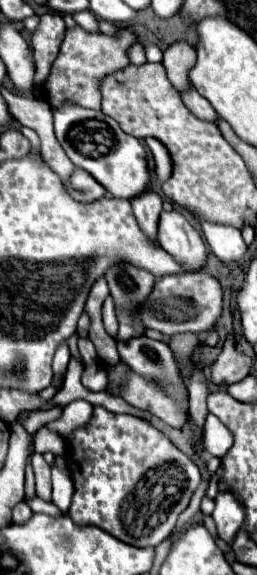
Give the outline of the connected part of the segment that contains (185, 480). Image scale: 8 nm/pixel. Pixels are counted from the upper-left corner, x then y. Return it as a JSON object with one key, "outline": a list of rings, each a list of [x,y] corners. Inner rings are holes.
{"outline":[[[94,408],[86,428],[68,436],[68,468],[74,480],[74,498],[68,516],[76,526],[96,526],[132,546],[158,546],[174,528],[180,512],[186,510],[202,476],[198,466],[180,452],[160,430],[142,418],[130,414],[112,414],[104,408]]]}

